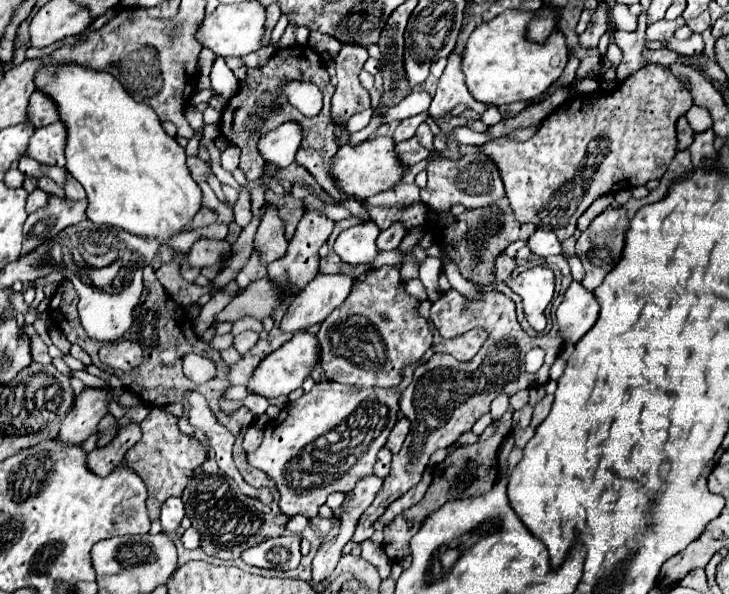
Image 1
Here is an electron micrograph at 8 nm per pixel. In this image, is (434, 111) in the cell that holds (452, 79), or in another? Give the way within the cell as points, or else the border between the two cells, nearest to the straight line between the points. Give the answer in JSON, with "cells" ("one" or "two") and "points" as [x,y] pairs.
{"cells":"one","points":[[435,110]]}

